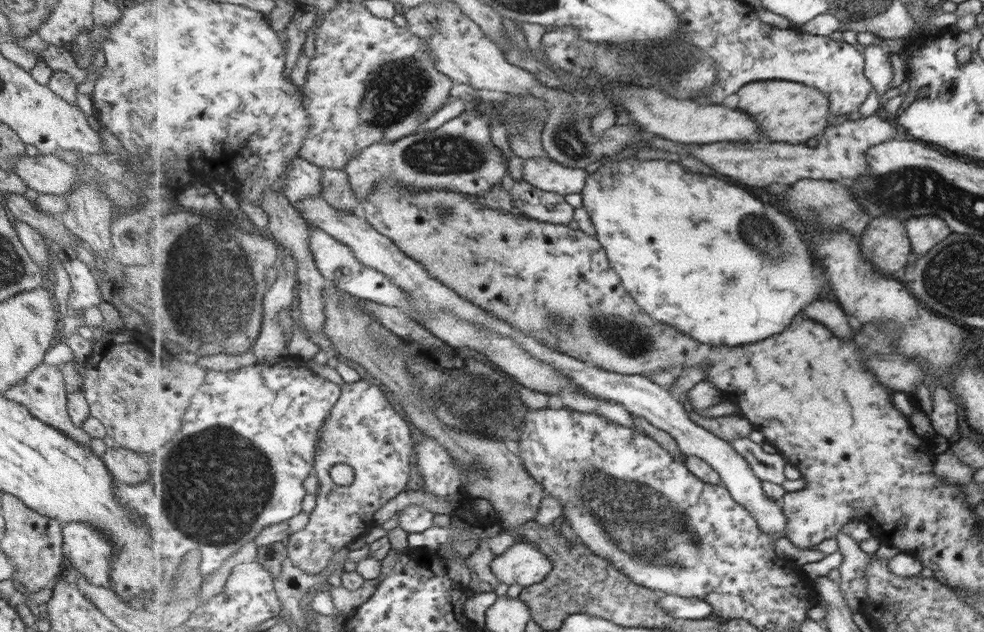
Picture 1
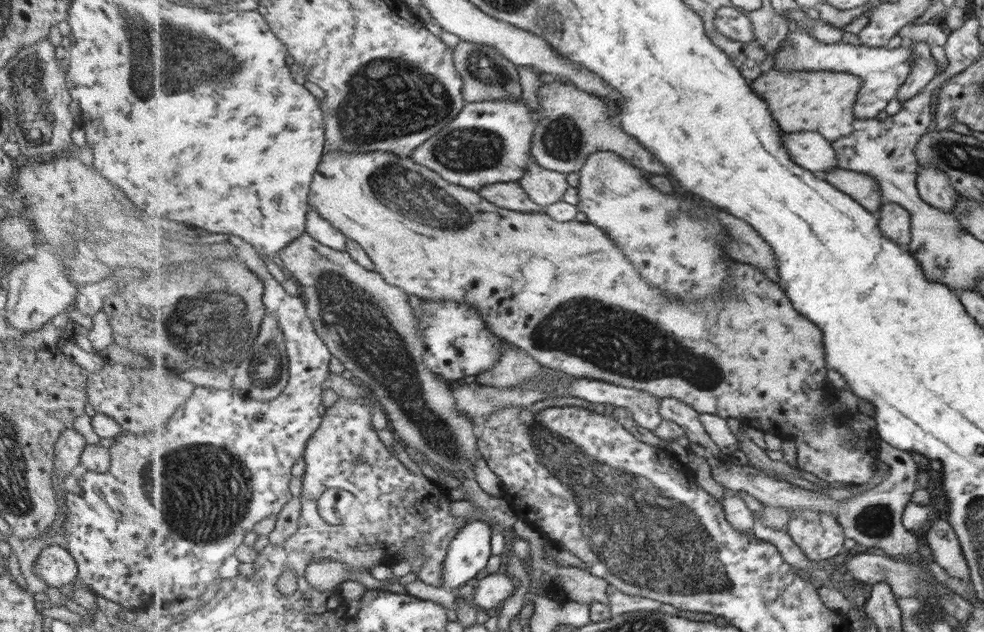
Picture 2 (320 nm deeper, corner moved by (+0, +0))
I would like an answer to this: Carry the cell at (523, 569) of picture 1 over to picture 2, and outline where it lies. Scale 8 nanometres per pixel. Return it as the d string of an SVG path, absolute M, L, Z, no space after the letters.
M491 574L478 581L478 585L470 598L474 607L498 610L509 596L513 596L515 584L511 578L503 574Z

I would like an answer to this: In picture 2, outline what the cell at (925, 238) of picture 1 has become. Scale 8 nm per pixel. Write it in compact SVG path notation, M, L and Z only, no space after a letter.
M935 165L916 169L916 189L923 202L943 212L951 212L959 202L948 174Z

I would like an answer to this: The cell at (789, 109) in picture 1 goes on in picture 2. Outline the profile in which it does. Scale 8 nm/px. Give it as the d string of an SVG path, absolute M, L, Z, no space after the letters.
M767 67L766 72L755 79L751 87L773 106L773 118L777 118L779 127L785 132L817 131L830 143L852 133L853 122L857 120L854 103L861 89L859 78L824 70L777 72L777 69Z

